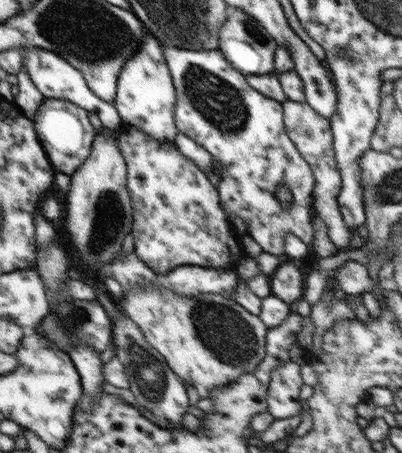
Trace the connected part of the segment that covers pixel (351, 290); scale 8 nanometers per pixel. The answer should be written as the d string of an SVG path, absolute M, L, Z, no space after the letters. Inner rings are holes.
M346 261L336 269L335 285L340 287L347 295L362 295L364 292L378 290L379 282L375 282L363 264Z

